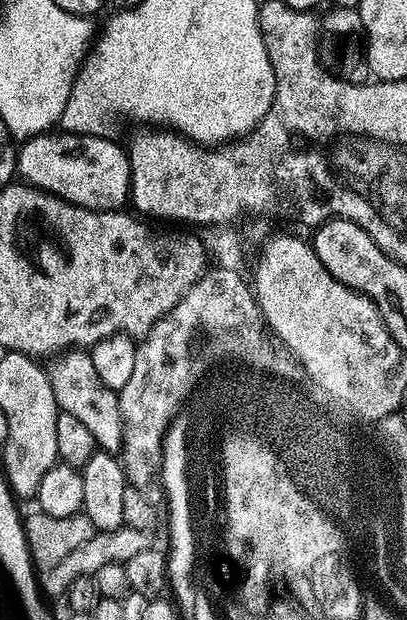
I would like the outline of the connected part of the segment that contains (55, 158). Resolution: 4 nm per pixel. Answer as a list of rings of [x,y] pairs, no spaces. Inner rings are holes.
[[[61,130],[34,136],[17,149],[16,172],[25,183],[60,196],[77,208],[90,208],[94,212],[122,210],[130,200],[130,158],[127,149],[116,141]]]

